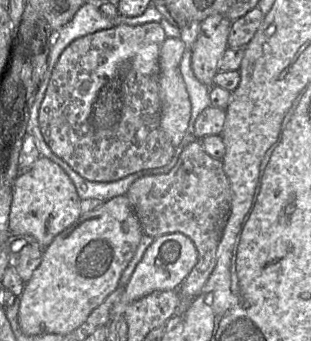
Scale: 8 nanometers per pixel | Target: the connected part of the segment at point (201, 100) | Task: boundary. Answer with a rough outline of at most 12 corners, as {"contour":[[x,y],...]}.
{"contour":[[185,49],[180,72],[191,104],[188,134],[195,134],[198,115],[211,105],[210,87],[191,67],[192,51]]}

